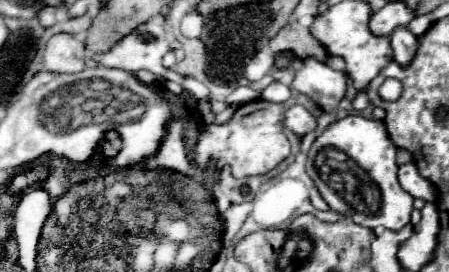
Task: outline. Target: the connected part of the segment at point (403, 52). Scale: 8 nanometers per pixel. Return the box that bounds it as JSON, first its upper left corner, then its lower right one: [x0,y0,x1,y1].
[390,27,416,65]

